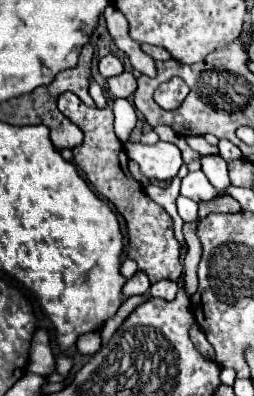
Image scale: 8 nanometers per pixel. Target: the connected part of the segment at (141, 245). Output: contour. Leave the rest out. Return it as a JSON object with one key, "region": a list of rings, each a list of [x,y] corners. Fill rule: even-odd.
{"region":[[[63,92],[59,96],[59,110],[71,122],[83,128],[85,140],[83,144],[73,148],[73,162],[93,184],[95,192],[105,196],[109,202],[113,202],[113,206],[125,218],[129,232],[129,250],[127,250],[129,258],[133,258],[139,264],[139,270],[149,274],[151,282],[159,282],[163,278],[179,280],[183,274],[183,266],[181,266],[181,246],[173,234],[173,220],[165,212],[165,208],[161,208],[143,192],[141,182],[135,180],[133,174],[127,170],[129,158],[125,146],[119,142],[119,138],[113,132],[113,110],[111,108],[99,110],[85,106],[73,92]]]}

